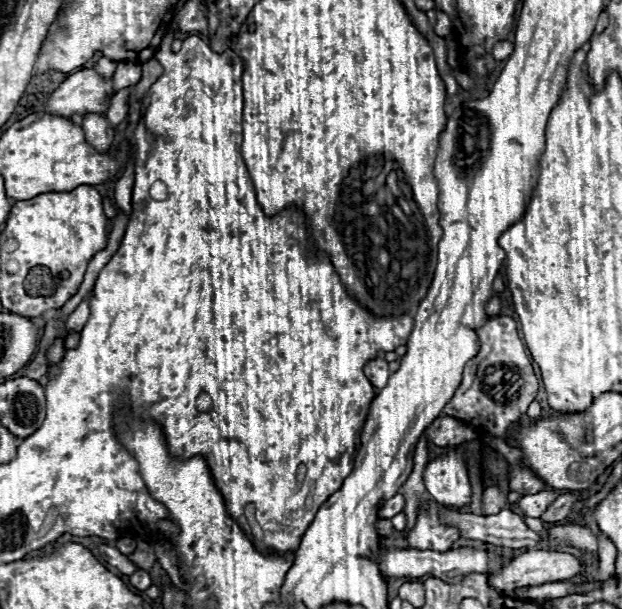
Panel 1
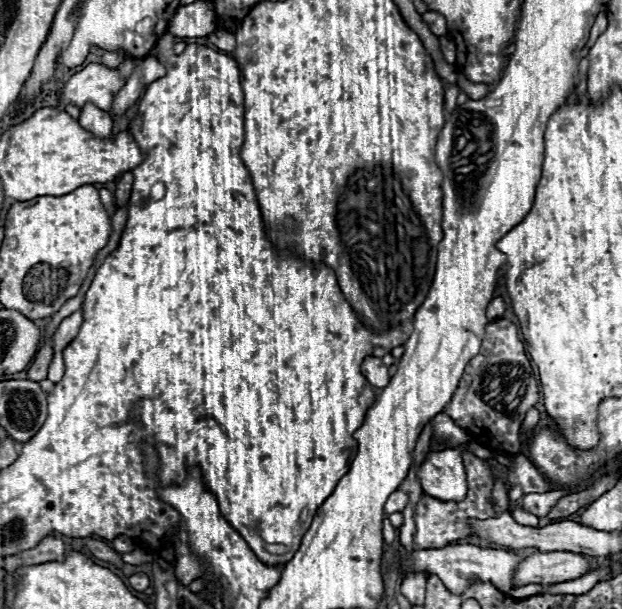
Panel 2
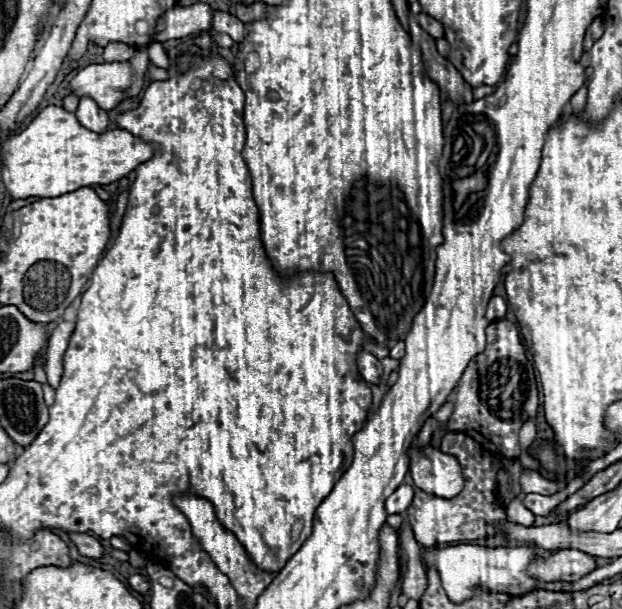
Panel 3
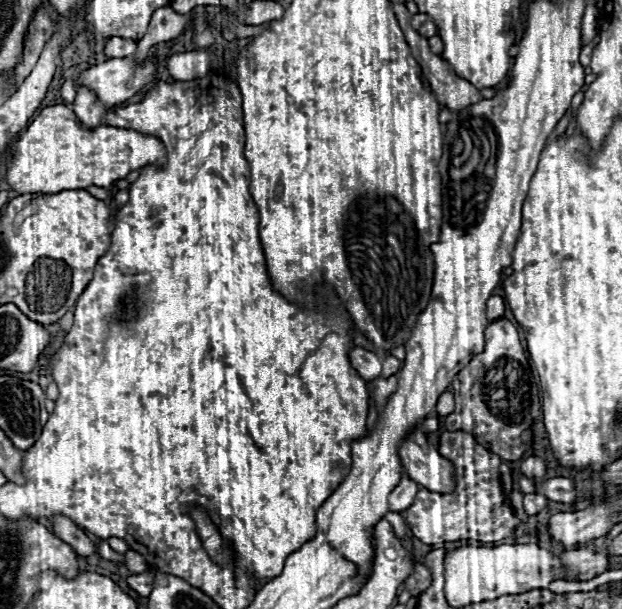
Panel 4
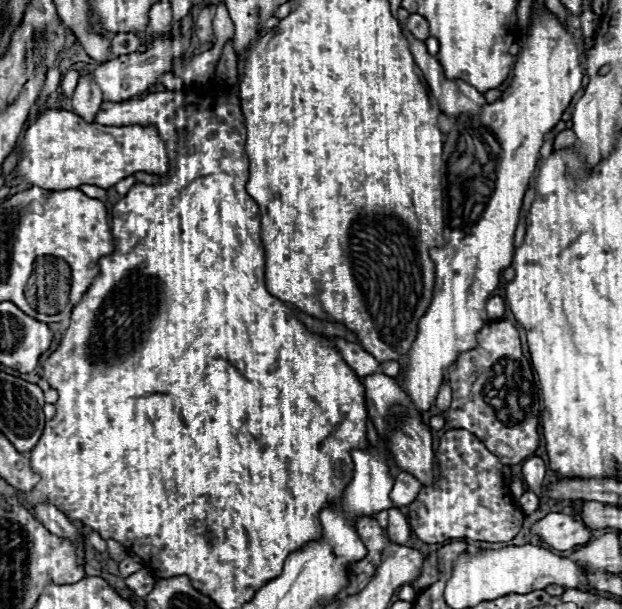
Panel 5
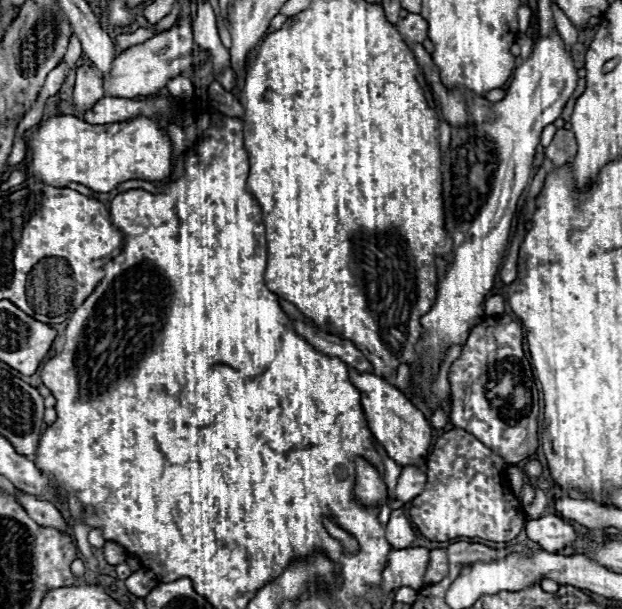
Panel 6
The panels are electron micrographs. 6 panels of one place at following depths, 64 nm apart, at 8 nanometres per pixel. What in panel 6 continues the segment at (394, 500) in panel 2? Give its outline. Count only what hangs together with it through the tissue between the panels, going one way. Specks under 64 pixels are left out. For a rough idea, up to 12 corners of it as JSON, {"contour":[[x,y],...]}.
{"contour":[[402,468],[394,498],[406,504],[422,492],[424,470]]}

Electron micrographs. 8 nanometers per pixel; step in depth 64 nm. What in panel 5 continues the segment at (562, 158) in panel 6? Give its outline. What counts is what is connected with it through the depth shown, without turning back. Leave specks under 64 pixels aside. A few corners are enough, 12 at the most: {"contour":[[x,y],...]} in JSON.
{"contour":[[572,128],[560,132],[554,140],[554,148],[562,150],[576,144]]}

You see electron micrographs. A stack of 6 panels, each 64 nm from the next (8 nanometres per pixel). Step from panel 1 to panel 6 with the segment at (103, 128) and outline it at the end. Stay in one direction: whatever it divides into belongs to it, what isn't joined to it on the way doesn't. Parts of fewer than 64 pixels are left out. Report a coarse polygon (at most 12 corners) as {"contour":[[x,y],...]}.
{"contour":[[76,68],[74,106],[80,114],[104,96],[102,78]]}

